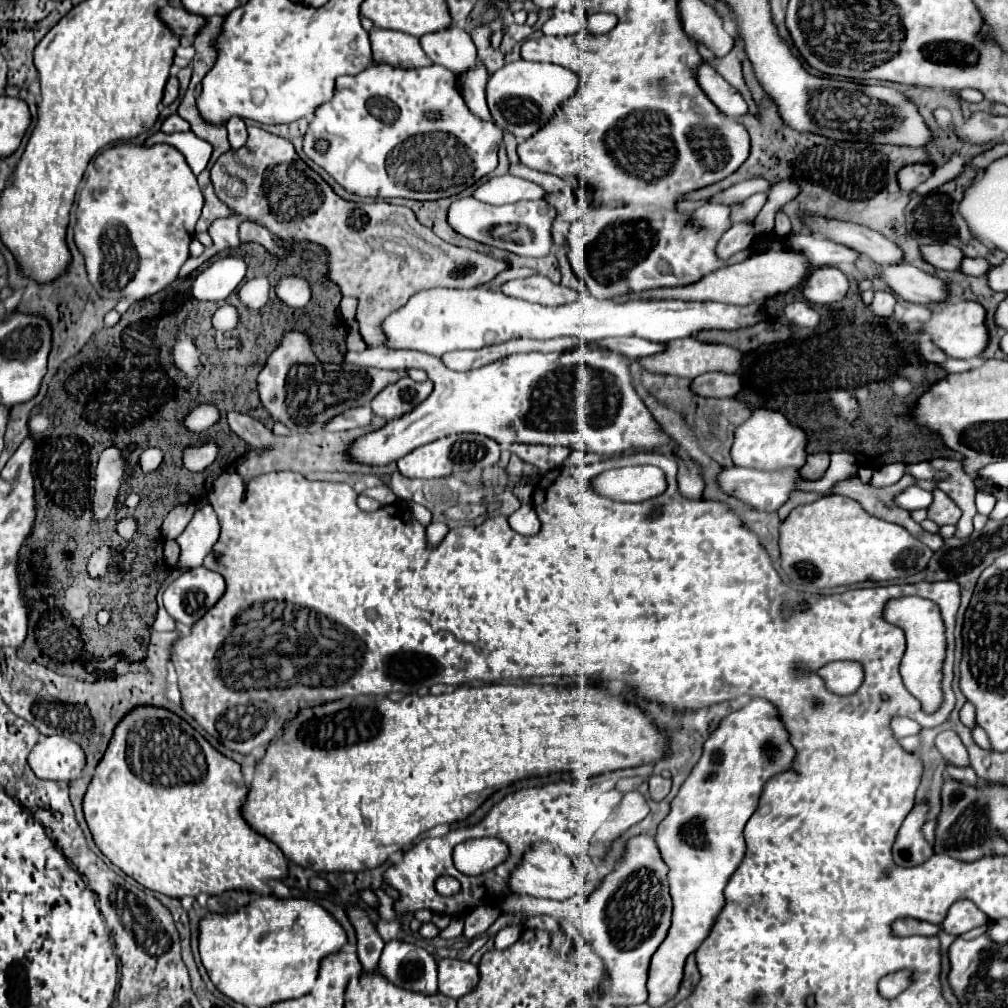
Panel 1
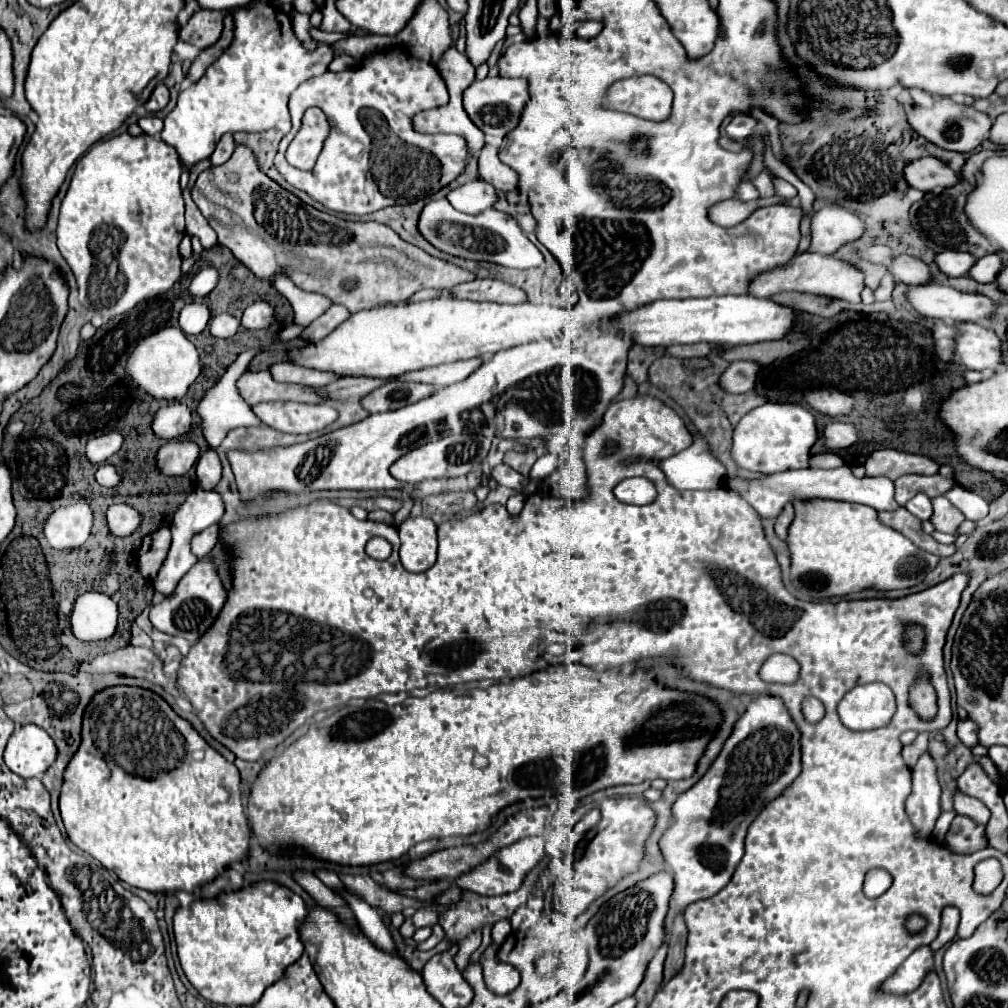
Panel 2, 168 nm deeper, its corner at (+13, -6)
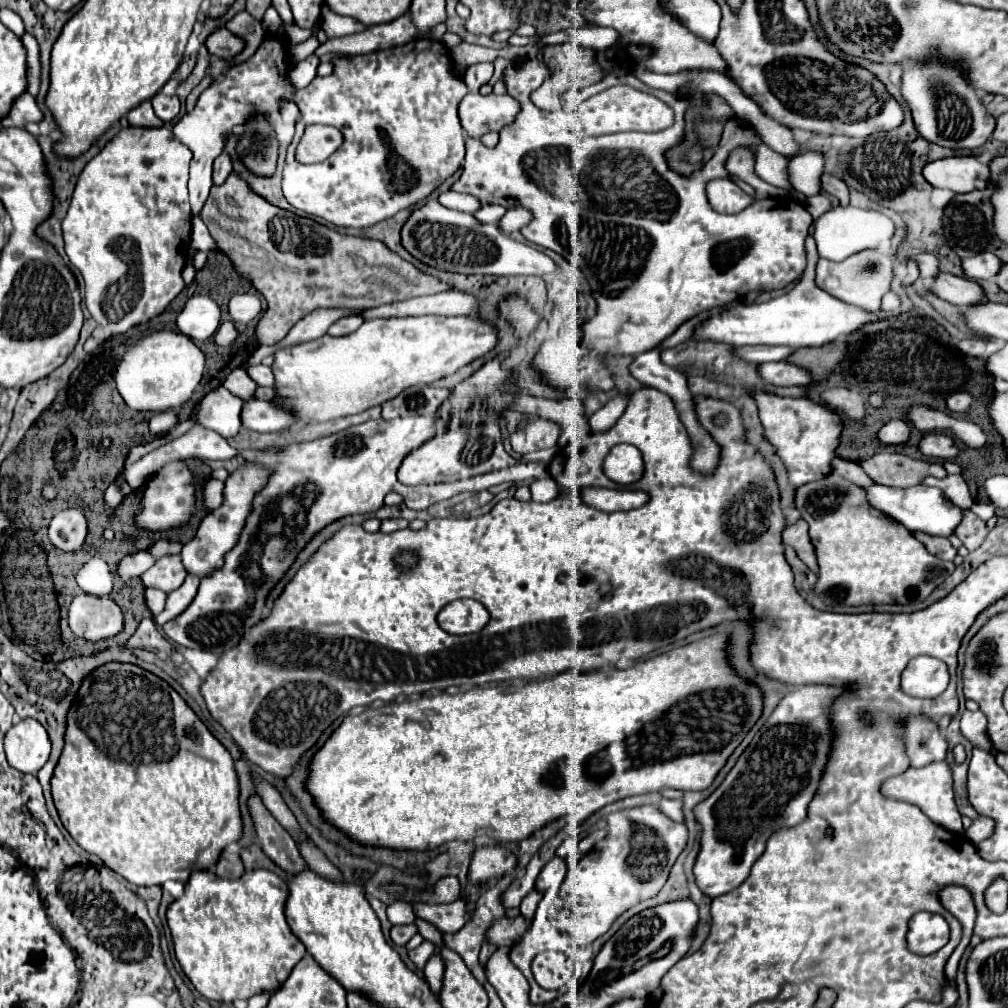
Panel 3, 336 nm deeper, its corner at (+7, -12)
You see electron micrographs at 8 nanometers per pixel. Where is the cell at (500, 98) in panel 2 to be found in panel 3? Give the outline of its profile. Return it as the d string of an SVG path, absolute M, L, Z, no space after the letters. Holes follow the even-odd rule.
M470 92L458 106L462 128L474 138L482 138L488 132L500 132L516 120L518 112L520 102L516 102L516 98L510 94L496 96L494 92L488 96Z

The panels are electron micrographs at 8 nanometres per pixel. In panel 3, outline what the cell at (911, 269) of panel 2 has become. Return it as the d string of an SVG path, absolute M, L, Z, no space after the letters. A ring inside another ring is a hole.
M940 272L932 284L926 286L932 294L936 294L938 298L950 302L950 304L956 304L956 306L972 306L976 302L980 302L984 298L982 294L982 288L974 282L974 280L968 280L968 278L958 278L954 274L948 274L948 272Z

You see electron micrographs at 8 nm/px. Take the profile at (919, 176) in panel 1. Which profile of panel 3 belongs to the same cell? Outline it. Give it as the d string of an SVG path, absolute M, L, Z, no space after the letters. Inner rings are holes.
M954 156L928 162L922 174L930 186L962 194L986 188L988 164L980 164L972 156Z

